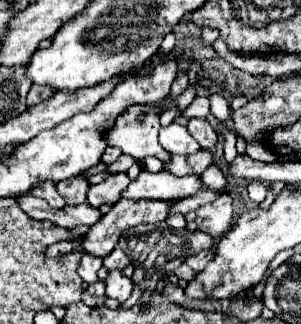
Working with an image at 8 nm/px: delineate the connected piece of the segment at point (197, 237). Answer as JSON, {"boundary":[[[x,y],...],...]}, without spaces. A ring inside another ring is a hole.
{"boundary":[[[194,232],[186,240],[188,240],[188,250],[212,250],[214,248],[214,238],[202,232]]]}

